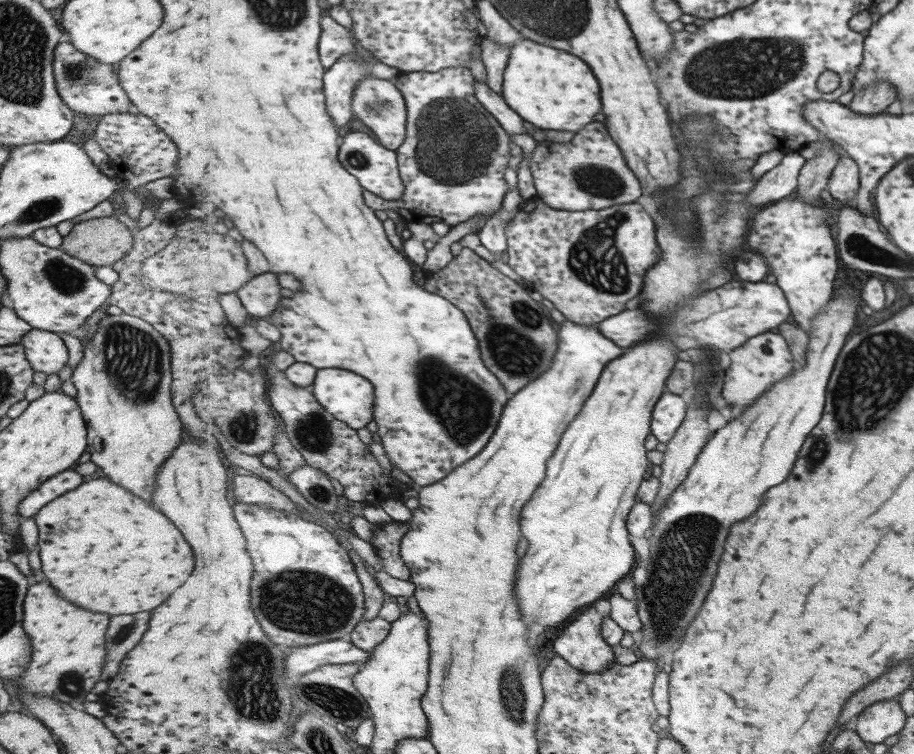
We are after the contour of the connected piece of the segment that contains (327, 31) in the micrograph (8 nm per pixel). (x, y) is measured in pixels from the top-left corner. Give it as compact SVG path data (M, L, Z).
M328 14L322 19L323 33L320 38L321 62L325 68L330 69L341 58L349 54L357 54L355 51L355 36L345 26L335 22Z

